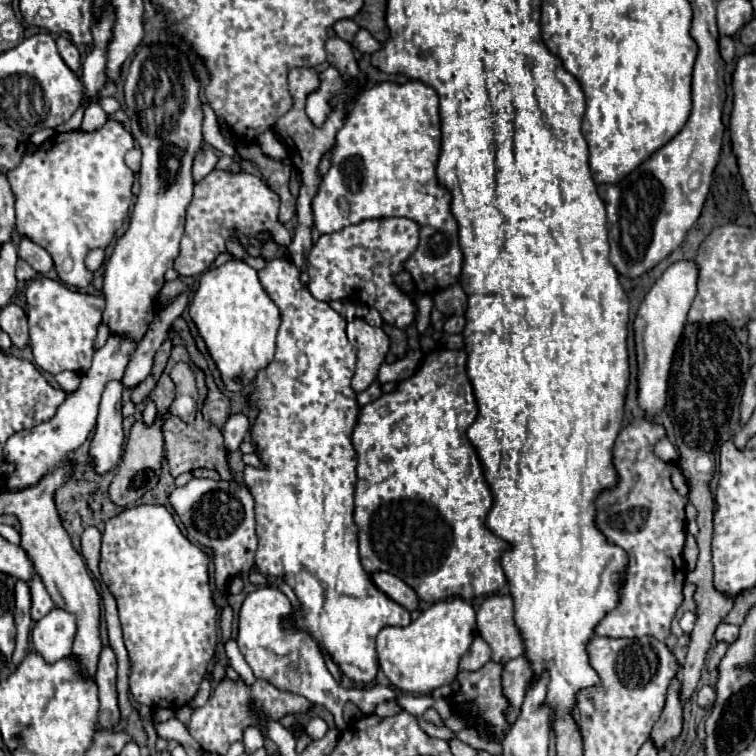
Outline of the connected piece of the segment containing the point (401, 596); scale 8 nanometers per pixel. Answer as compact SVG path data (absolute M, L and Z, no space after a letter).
M376 572L372 576L372 580L378 586L378 590L382 590L394 602L398 602L400 606L404 606L408 612L418 610L418 596L416 596L416 592L408 584L404 584L402 580L398 580L396 576L390 576L388 572Z

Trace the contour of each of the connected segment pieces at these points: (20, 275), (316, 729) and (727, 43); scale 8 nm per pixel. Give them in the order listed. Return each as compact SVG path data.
M18 260L18 264L16 264L16 278L18 278L20 282L28 282L28 280L32 280L34 276L36 276L34 268L32 268L30 264L26 264L24 260Z
M312 718L312 720L306 724L304 732L306 732L312 740L320 740L320 738L328 732L328 726L326 726L326 722L324 722L322 718Z
M720 36L720 54L724 58L724 62L732 62L734 60L734 42L728 36Z

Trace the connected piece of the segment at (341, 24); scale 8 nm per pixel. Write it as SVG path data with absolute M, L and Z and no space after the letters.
M338 20L338 24L334 24L334 34L346 42L352 42L354 34L358 32L358 24L354 20Z

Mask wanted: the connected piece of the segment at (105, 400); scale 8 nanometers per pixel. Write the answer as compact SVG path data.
M114 380L114 384L108 384L104 388L96 432L88 450L88 454L94 460L94 472L100 476L110 474L118 466L120 456L122 456L124 434L122 434L120 400L122 400L122 384Z

